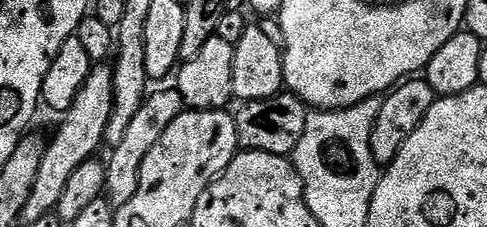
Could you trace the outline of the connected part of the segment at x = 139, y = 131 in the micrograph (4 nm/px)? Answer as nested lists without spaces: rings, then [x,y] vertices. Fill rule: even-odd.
[[[176,87],[161,88],[158,92],[153,90],[146,95],[145,101],[139,106],[139,111],[135,113],[135,118],[131,118],[123,139],[119,141],[119,146],[112,148],[108,153],[109,160],[104,161],[105,190],[103,196],[114,209],[127,206],[127,202],[131,202],[135,190],[139,190],[139,170],[143,166],[143,158],[151,154],[151,146],[155,146],[155,142],[163,138],[163,130],[167,130],[167,126],[175,122],[175,118],[179,118],[179,114],[184,111],[186,111],[186,106],[183,98],[177,93]]]

